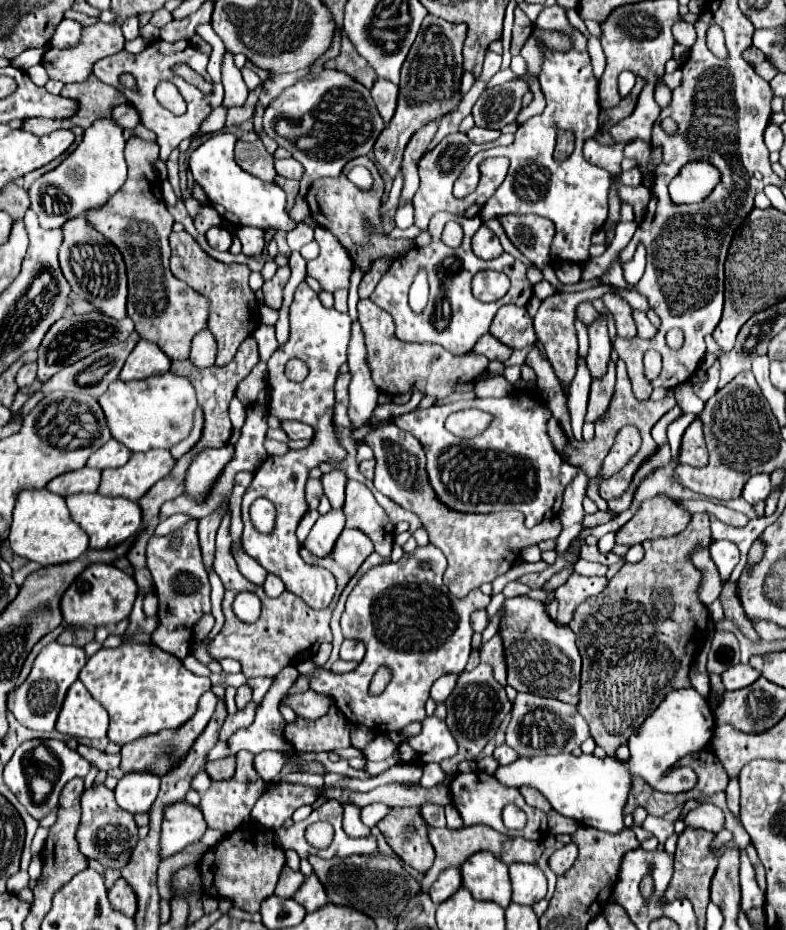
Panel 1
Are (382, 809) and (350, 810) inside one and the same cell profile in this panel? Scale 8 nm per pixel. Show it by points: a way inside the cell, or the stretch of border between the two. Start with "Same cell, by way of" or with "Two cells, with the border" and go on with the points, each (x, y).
Two cells, with the border (361, 807), (361, 819), (363, 820), (363, 823), (366, 826), (369, 826), (371, 829)

